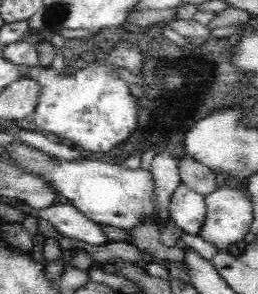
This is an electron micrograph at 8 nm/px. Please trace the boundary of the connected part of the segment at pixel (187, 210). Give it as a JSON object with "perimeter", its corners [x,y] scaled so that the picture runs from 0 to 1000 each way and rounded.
{"perimeter":[[[694,629],[690,643],[671,653],[659,687],[655,721],[659,745],[674,752],[717,796],[771,803],[802,724],[795,670],[721,636]]]}

